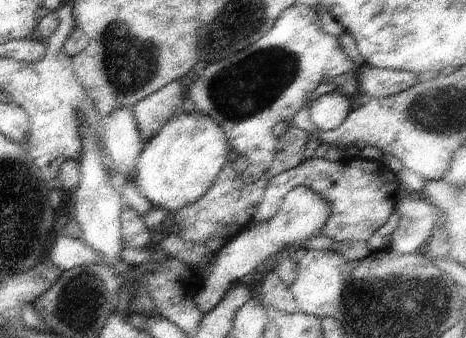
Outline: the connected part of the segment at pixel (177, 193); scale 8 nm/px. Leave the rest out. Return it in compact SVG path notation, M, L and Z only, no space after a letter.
M174 112L170 120L148 140L144 150L136 160L136 186L138 192L152 204L152 208L164 208L174 214L176 210L194 204L198 198L212 188L218 178L218 172L228 160L230 144L224 136L224 130L218 128L208 116L194 112L184 114Z

